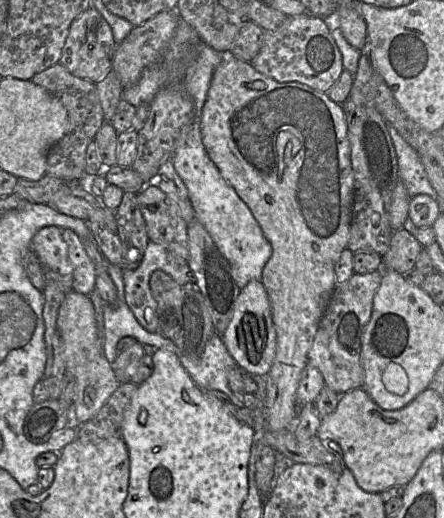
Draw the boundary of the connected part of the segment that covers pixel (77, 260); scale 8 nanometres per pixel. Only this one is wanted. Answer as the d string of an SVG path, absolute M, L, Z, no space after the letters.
M63 229L62 236L73 266L72 291L89 295L95 290L95 267L84 249L82 240L74 231Z

